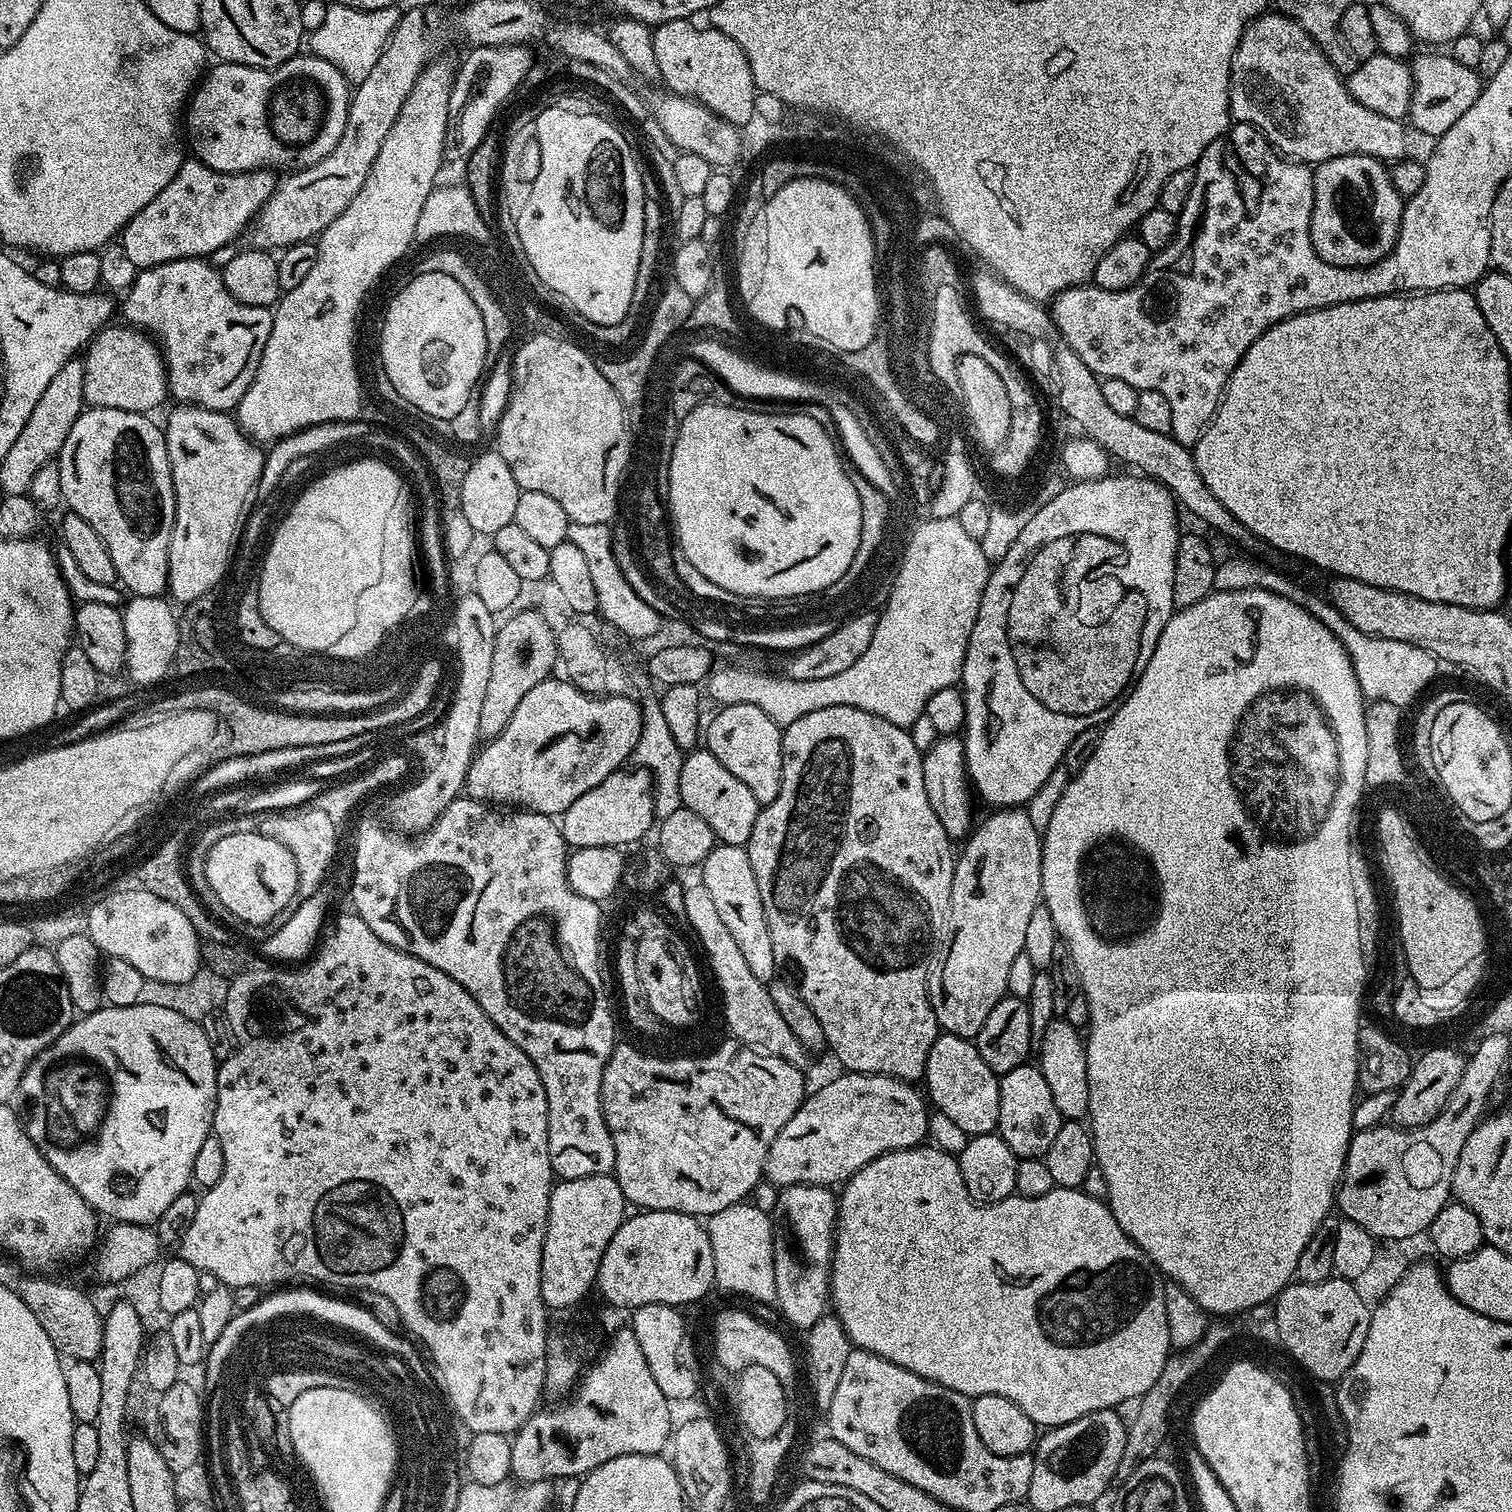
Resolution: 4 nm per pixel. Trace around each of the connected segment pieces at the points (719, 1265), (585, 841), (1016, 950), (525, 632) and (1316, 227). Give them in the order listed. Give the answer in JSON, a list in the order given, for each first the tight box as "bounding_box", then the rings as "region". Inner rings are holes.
[{"bounding_box":[706,1202,776,1301],"region":[[[741,1202],[739,1204],[731,1204],[726,1206],[726,1210],[718,1210],[712,1216],[707,1217],[706,1227],[708,1229],[708,1237],[710,1238],[710,1250],[714,1250],[714,1274],[716,1275],[715,1287],[725,1288],[728,1292],[737,1292],[740,1296],[749,1296],[752,1300],[769,1300],[775,1301],[776,1287],[774,1286],[774,1258],[772,1257],[772,1217],[767,1211],[764,1212],[760,1208],[755,1208],[752,1202]]]},{"bounding_box":[558,770,657,849],"region":[[[643,770],[628,771],[610,774],[610,778],[598,782],[594,790],[582,794],[582,798],[578,798],[562,813],[558,823],[569,849],[625,846],[642,839],[648,831],[653,831],[657,815],[652,797],[652,775]]]},{"bounding_box":[928,807,1042,1040],"region":[[[1023,807],[997,808],[989,811],[989,813],[989,816],[981,824],[979,821],[973,827],[970,835],[963,841],[962,847],[964,849],[961,852],[959,849],[958,855],[955,857],[952,870],[952,911],[950,913],[950,936],[952,932],[952,941],[948,944],[948,953],[945,954],[944,961],[941,964],[939,961],[938,967],[928,978],[928,997],[941,1029],[967,1040],[972,1040],[979,1034],[982,1026],[986,1026],[986,1018],[990,1018],[990,1010],[994,1010],[994,1006],[998,1006],[998,1002],[1004,999],[1008,990],[1010,966],[1014,963],[1014,958],[1018,958],[1018,954],[1023,952],[1030,917],[1034,915],[1036,907],[1042,903],[1040,899],[1040,887],[1042,886],[1042,832],[1030,822],[1030,818]]]},{"bounding_box":[481,611,557,737],"region":[[[525,611],[514,616],[509,615],[509,620],[496,629],[490,679],[483,698],[481,737],[497,736],[506,726],[506,722],[510,722],[514,710],[518,710],[518,702],[522,702],[522,698],[526,698],[526,694],[530,694],[534,686],[549,679],[553,675],[552,667],[557,667],[556,641],[551,627],[546,624],[541,612]]]},{"bounding_box":[1310,156,1405,268],"region":[[[1339,156],[1315,165],[1312,173],[1314,182],[1314,210],[1310,218],[1310,238],[1318,258],[1339,268],[1366,268],[1377,264],[1392,253],[1392,247],[1400,233],[1400,223],[1404,217],[1405,197],[1398,194],[1392,185],[1392,173],[1385,161],[1372,156]]]}]

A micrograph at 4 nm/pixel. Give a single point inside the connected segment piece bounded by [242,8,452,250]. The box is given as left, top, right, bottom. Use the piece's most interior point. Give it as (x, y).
(301, 206)

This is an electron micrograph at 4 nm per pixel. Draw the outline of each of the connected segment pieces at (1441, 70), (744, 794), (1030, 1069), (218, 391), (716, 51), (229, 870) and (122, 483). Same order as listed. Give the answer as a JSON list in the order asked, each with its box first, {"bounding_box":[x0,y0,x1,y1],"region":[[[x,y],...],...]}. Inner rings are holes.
[{"bounding_box":[1407,50,1482,138],"region":[[[1428,50],[1425,56],[1413,55],[1410,60],[1412,70],[1412,97],[1408,107],[1407,119],[1412,120],[1412,124],[1420,132],[1425,132],[1431,138],[1439,138],[1474,102],[1478,102],[1480,89],[1482,87],[1482,77],[1474,68],[1458,66],[1454,58],[1447,54],[1435,56],[1435,51]]]},{"bounding_box":[680,750,762,845],"region":[[[706,750],[698,751],[689,751],[684,757],[680,783],[681,805],[694,810],[694,814],[698,814],[698,818],[710,826],[719,843],[747,845],[762,805],[740,779],[734,778],[734,774],[730,774],[730,770],[726,770],[726,766],[714,758],[714,754]]]},{"bounding_box":[998,1062,1062,1160],"region":[[[1032,1062],[1019,1064],[1014,1070],[1000,1076],[1000,1101],[998,1102],[998,1134],[1014,1150],[1017,1158],[1034,1160],[1043,1158],[1050,1150],[1062,1123],[1058,1106],[1050,1094],[1050,1085],[1042,1078],[1042,1070]]]},{"bounding_box":[124,258,273,413],"region":[[[182,258],[145,268],[135,275],[136,281],[124,300],[124,316],[128,319],[125,321],[134,329],[160,335],[158,340],[168,371],[171,399],[180,404],[197,404],[200,408],[231,413],[254,382],[258,362],[266,350],[266,338],[270,338],[273,309],[238,302],[238,298],[226,290],[221,269],[213,268],[204,258]]]},{"bounding_box":[652,19,758,125],"region":[[[690,19],[655,25],[652,38],[660,80],[669,93],[698,101],[732,125],[746,124],[758,89],[750,62],[746,62],[746,54],[742,54],[742,46],[734,38],[726,38],[726,34],[711,26],[695,28]]]},{"bounding_box":[206,832,298,926],"region":[[[257,832],[221,835],[212,845],[206,858],[206,878],[216,898],[245,926],[267,926],[298,886],[298,866],[294,854],[274,842],[274,838],[262,838]]]},{"bounding_box":[58,407,176,596],"region":[[[85,407],[78,422],[74,422],[58,457],[63,503],[68,503],[70,511],[86,518],[86,522],[98,530],[102,542],[106,542],[106,550],[110,550],[117,581],[132,596],[165,595],[168,587],[170,538],[176,513],[168,443],[164,437],[164,428],[151,419],[153,417],[145,413]]]}]

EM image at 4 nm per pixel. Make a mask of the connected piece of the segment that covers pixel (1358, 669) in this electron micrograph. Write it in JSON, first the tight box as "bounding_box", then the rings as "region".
{"bounding_box":[1214,558,1438,709],"region":[[[1230,558],[1217,563],[1214,574],[1214,590],[1229,592],[1230,590],[1244,590],[1260,588],[1270,590],[1279,596],[1286,597],[1288,601],[1301,605],[1314,618],[1322,622],[1328,630],[1342,642],[1354,666],[1354,674],[1358,678],[1358,686],[1362,690],[1365,701],[1381,700],[1390,702],[1400,709],[1407,709],[1408,703],[1431,682],[1436,676],[1438,661],[1426,650],[1418,650],[1418,646],[1410,646],[1406,642],[1383,640],[1377,636],[1362,634],[1350,622],[1342,618],[1342,614],[1333,604],[1329,604],[1323,595],[1315,596],[1309,588],[1298,581],[1274,572],[1270,568],[1262,568],[1246,558]]]}

